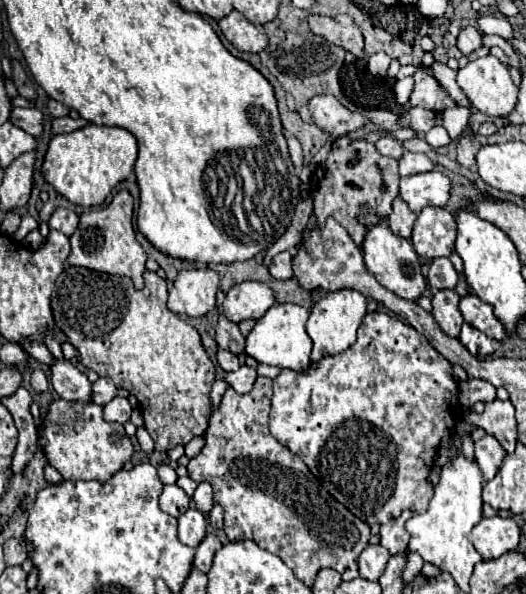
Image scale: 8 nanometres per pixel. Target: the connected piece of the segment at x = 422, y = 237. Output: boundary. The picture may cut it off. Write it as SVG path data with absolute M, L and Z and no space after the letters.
M427 206L417 216L411 244L421 258L433 260L437 256L449 256L455 250L455 236L455 218L445 208Z

